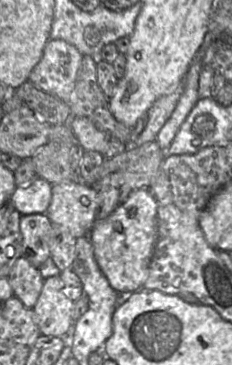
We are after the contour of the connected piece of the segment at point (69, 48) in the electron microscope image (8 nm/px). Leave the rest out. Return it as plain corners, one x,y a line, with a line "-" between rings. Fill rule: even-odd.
61,39
49,40
28,81
43,92
69,104
82,58
83,55
72,44

